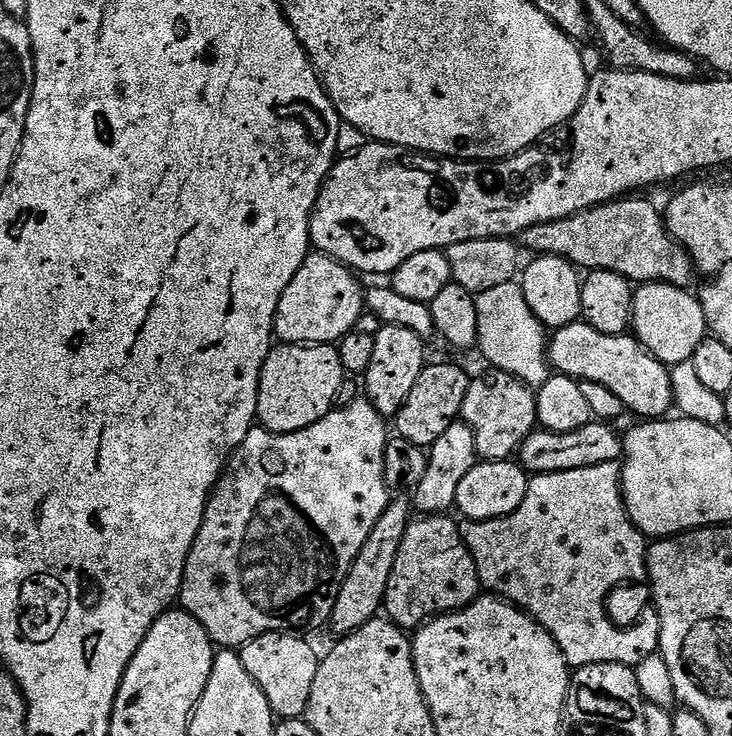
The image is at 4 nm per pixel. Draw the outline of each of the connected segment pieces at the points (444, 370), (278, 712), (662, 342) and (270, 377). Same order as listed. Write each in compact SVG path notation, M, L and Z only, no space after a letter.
M429 363L418 374L418 382L414 382L414 390L410 390L410 398L402 406L402 410L394 418L394 428L398 431L399 439L409 440L419 448L427 449L438 438L442 438L445 430L450 430L452 424L457 423L458 417L464 410L466 390L470 383L467 376L456 364Z
M295 631L267 632L239 649L242 664L266 694L273 713L280 718L300 718L308 711L310 690L314 686L320 660L316 652Z
M649 282L639 285L632 298L634 335L653 358L666 366L687 365L694 350L702 346L710 332L703 304L690 293L688 288L679 288L674 284Z
M277 343L268 353L266 362L260 371L260 389L258 390L257 421L270 432L297 432L306 426L314 426L327 412L337 407L338 386L346 378L340 361L339 347L331 344L285 344Z

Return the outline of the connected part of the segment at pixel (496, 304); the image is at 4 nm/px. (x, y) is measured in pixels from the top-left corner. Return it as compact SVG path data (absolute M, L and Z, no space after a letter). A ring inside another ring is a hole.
M516 282L491 287L485 293L476 296L478 310L479 347L484 347L484 356L497 372L506 372L517 376L524 384L539 386L550 375L548 362L548 340L546 328L531 312L521 285ZM545 334L545 336L544 336Z

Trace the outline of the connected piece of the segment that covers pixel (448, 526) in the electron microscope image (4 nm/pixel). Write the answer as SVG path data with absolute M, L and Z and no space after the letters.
M417 515L402 538L394 570L390 570L383 606L387 619L400 628L415 630L432 617L464 608L481 595L480 575L464 541L461 525L456 525L450 517Z

